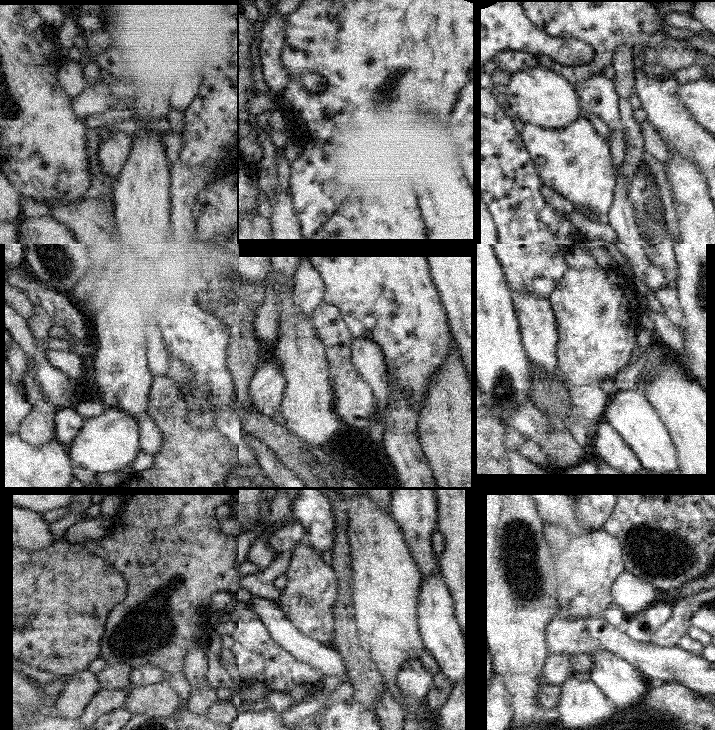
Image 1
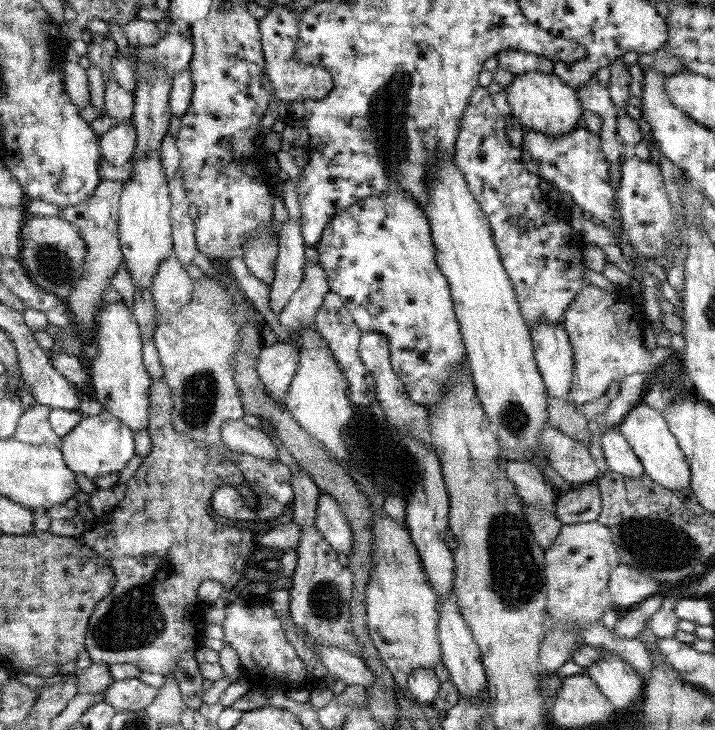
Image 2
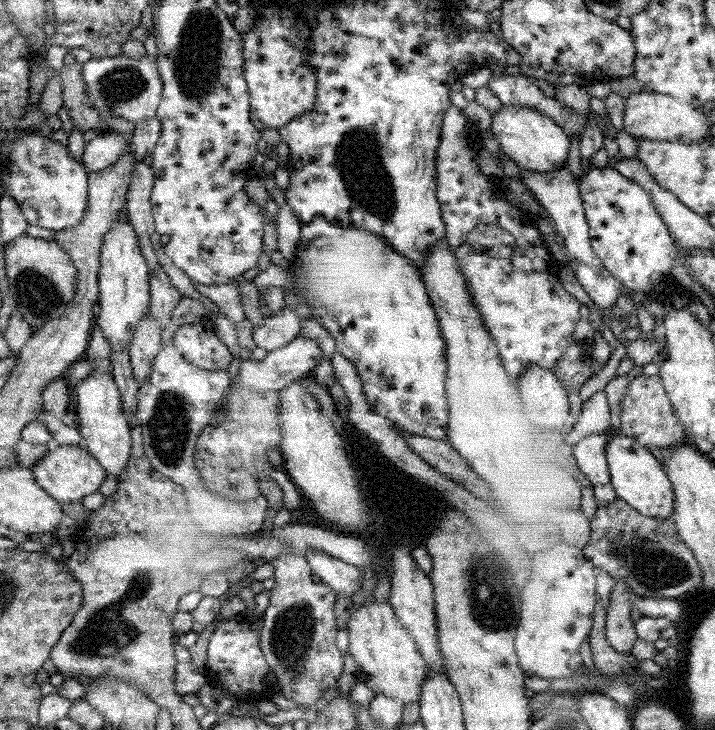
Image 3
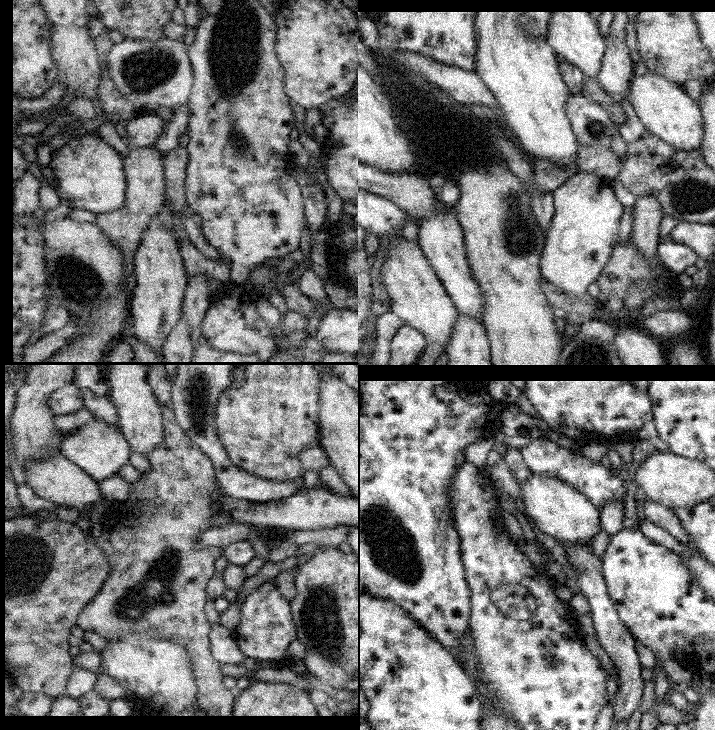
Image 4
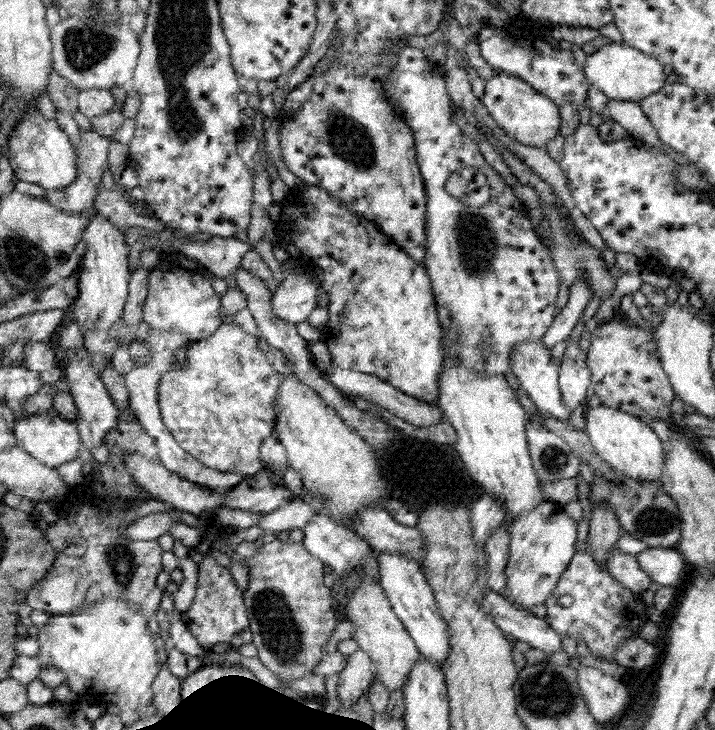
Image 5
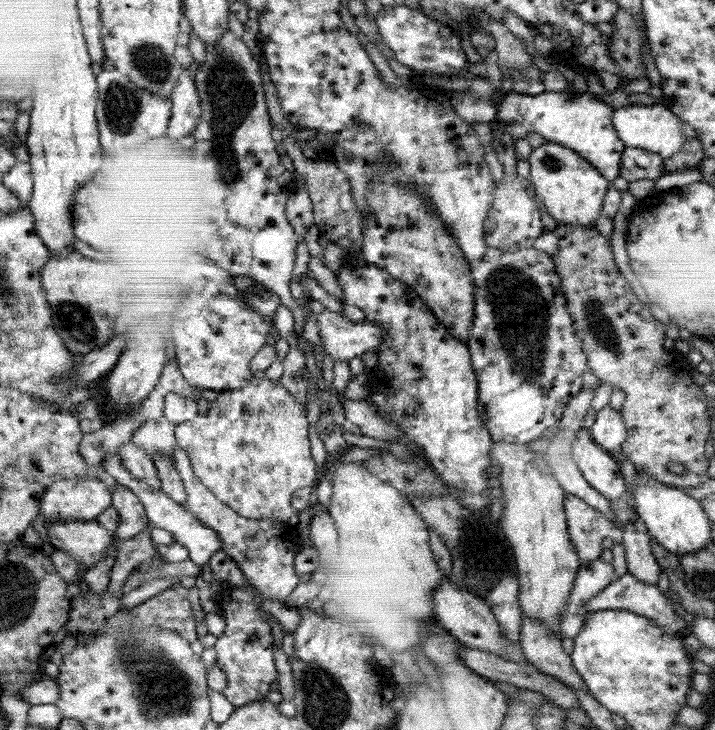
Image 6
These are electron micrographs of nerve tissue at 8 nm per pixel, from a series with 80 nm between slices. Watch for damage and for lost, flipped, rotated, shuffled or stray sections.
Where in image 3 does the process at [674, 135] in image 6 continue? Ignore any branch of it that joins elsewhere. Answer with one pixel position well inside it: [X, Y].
[650, 118]

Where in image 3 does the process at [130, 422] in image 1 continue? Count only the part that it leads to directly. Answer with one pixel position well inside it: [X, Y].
[70, 474]

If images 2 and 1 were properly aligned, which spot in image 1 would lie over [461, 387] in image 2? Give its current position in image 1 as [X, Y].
[455, 400]

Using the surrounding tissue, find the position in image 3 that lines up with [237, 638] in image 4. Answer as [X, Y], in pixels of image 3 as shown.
[206, 670]

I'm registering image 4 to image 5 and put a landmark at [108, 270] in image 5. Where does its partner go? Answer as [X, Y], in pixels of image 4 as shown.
[163, 297]

